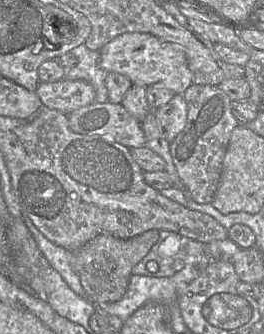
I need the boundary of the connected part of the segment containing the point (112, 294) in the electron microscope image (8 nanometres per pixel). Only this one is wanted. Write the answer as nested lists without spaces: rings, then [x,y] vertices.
[[[157,229],[131,239],[119,239],[101,234],[72,252],[72,267],[76,271],[88,298],[96,303],[119,301],[127,291],[132,269],[149,253],[160,237]]]

